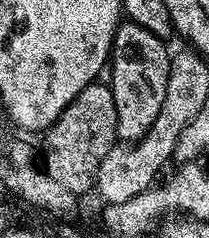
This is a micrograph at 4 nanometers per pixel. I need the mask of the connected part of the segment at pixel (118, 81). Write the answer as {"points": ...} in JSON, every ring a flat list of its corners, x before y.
{"points":[[125,20,116,29,112,40,110,88,114,95,114,107,118,111,116,135,121,142,135,143,144,137,162,111,162,99,166,99,166,79,170,79,173,54,168,53,165,38,138,27,138,23]]}

